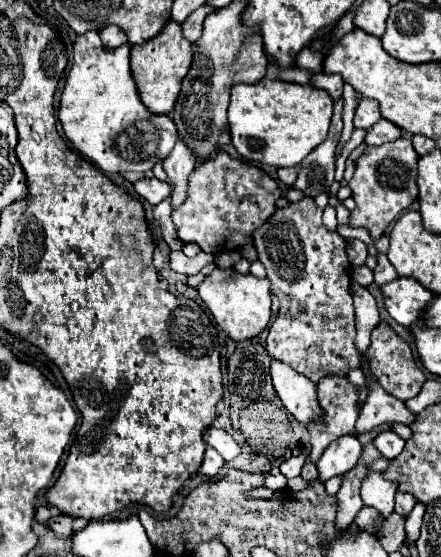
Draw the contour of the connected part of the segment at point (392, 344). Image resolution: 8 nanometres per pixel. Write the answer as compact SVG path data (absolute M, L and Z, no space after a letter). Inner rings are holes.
M381 322L373 328L371 346L369 346L365 358L369 362L371 374L377 378L377 382L383 386L385 392L389 392L391 396L395 396L399 400L409 400L419 394L419 390L425 382L423 370L419 368L419 362L415 360L411 346L401 336L397 336L385 322Z

